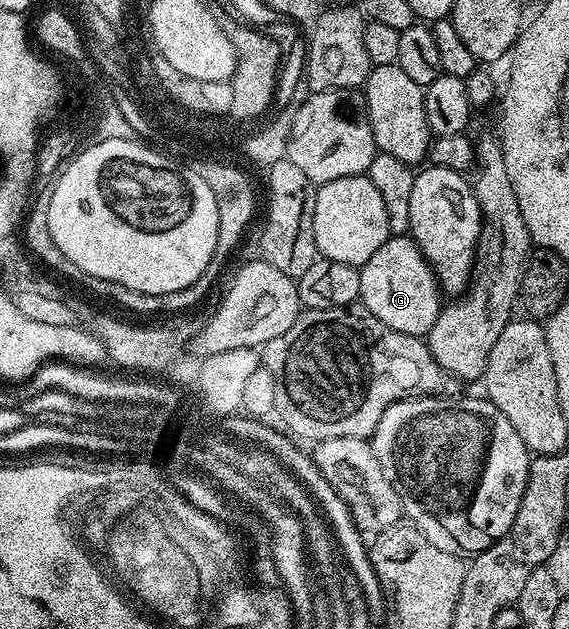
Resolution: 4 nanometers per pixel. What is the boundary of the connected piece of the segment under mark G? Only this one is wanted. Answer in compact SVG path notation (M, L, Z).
M390 236L360 267L360 272L360 301L365 302L364 309L368 313L374 314L395 332L428 335L431 324L435 324L442 310L443 294L433 276L433 269L412 237Z

